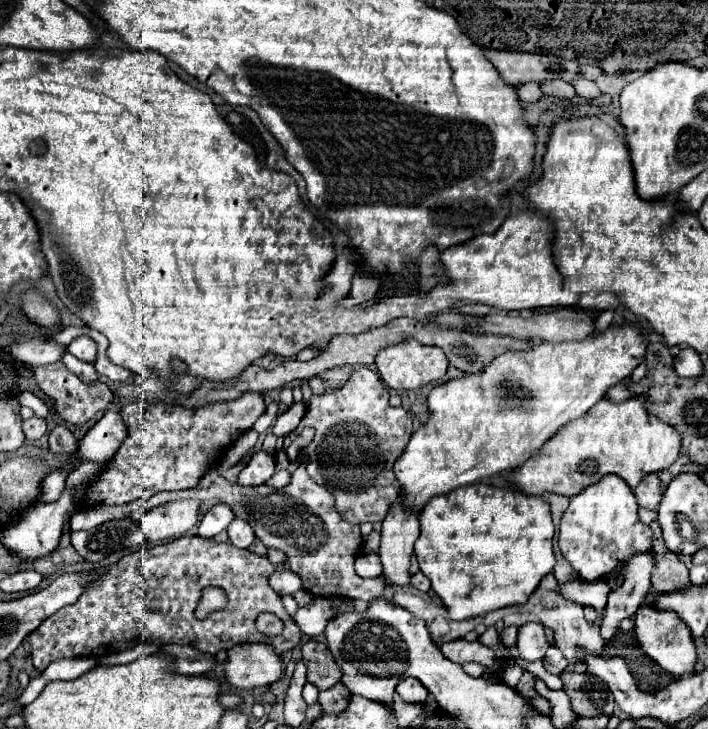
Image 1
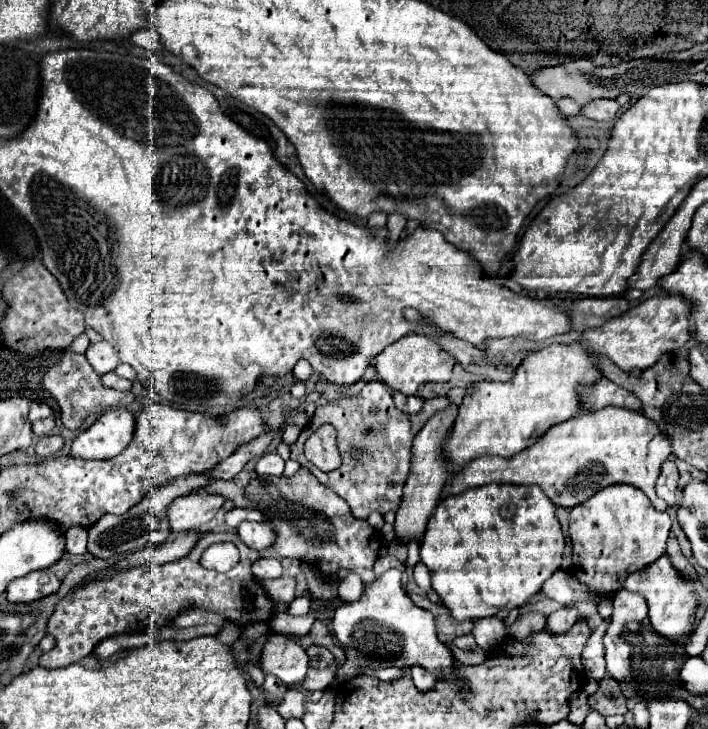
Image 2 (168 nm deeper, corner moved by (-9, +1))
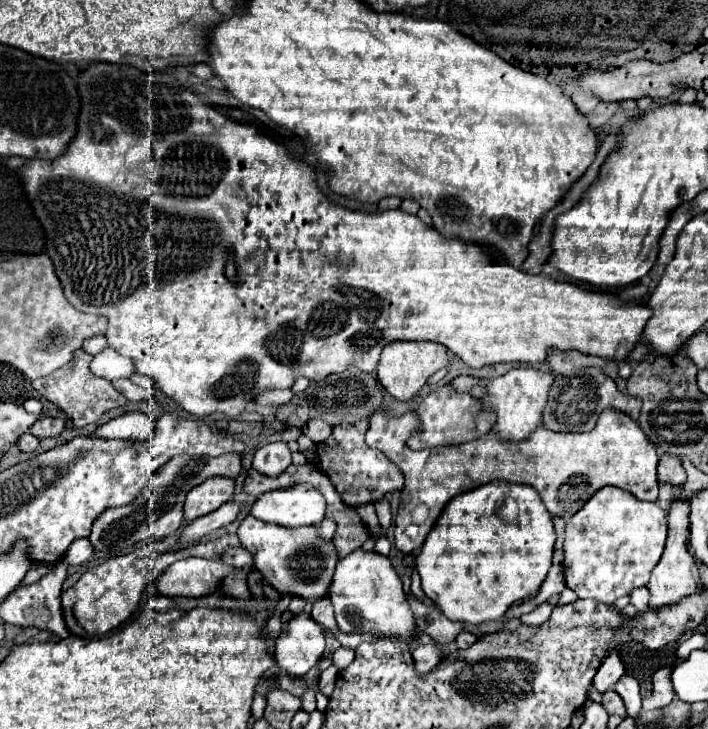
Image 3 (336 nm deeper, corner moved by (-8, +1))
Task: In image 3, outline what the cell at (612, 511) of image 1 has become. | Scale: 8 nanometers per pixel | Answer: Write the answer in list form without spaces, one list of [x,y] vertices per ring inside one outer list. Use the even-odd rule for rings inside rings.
[[[603,487],[567,523],[563,543],[565,585],[581,599],[591,597],[613,605],[615,599],[649,583],[649,575],[663,555],[665,539],[667,519],[657,503],[643,503],[629,491]]]

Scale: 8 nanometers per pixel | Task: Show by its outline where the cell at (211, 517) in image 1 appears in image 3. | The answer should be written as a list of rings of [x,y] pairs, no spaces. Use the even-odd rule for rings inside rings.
[[[295,483],[293,487],[263,493],[261,499],[251,505],[249,515],[265,523],[297,529],[303,525],[319,525],[325,509],[325,497],[311,483]]]

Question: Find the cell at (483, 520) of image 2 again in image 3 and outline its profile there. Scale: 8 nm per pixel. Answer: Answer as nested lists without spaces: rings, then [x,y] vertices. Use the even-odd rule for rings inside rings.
[[[491,481],[457,495],[443,509],[443,515],[437,519],[419,551],[417,571],[421,575],[421,589],[425,597],[429,597],[451,621],[481,625],[483,621],[501,619],[515,601],[521,601],[539,591],[551,567],[553,545],[553,521],[551,515],[547,515],[547,509],[543,507],[537,491],[527,485]],[[507,497],[515,501],[517,511],[513,505],[505,505]]]

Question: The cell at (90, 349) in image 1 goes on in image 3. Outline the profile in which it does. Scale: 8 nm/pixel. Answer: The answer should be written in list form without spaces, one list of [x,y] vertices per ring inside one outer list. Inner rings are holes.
[[[107,347],[105,351],[101,351],[99,355],[93,357],[91,371],[97,377],[113,381],[113,379],[127,379],[127,377],[131,377],[135,373],[135,365],[131,363],[131,359],[115,353],[111,347]]]

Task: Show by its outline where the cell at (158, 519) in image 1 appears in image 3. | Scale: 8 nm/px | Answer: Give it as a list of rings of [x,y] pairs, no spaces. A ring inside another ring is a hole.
[[[211,477],[199,487],[193,487],[185,499],[185,523],[203,517],[231,499],[235,491],[235,479]]]

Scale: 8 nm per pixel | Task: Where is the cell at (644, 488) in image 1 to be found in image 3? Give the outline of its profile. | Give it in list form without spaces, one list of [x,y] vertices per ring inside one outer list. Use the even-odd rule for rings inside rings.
[[[663,455],[659,459],[659,481],[663,483],[669,483],[673,487],[683,487],[685,483],[685,469],[683,469],[683,463],[679,457],[675,455]]]

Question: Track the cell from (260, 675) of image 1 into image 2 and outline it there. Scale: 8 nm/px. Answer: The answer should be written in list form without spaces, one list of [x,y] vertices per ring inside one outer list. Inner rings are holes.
[[[274,633],[262,647],[260,669],[276,675],[286,685],[294,685],[306,677],[308,655],[298,639]]]

